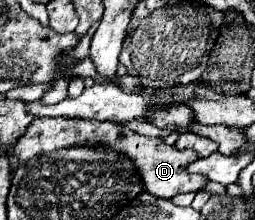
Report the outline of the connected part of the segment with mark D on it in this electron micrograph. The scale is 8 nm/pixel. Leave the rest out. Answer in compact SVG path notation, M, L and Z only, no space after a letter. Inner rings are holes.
M59 117L57 119L35 119L31 129L27 129L27 137L23 137L23 141L19 141L19 161L23 165L23 161L29 161L31 157L35 157L35 153L49 153L55 149L63 149L67 145L79 145L79 141L103 141L103 145L111 145L113 149L127 153L127 157L131 157L131 161L135 161L139 175L143 177L145 191L149 191L155 197L173 199L179 193L197 193L197 191L205 189L205 185L207 185L207 177L187 173L187 165L199 159L193 149L179 151L179 149L167 145L163 139L139 135L139 133L135 133L127 127L121 127L119 123L111 123L111 121L83 121L83 119L67 121L63 117L61 119Z

